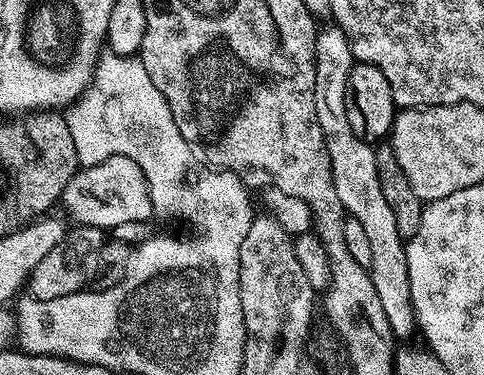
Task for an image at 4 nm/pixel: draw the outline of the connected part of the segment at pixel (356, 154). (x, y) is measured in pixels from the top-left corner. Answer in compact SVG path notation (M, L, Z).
M329 22L329 25L318 27L317 37L315 38L315 114L319 114L319 126L323 130L323 138L327 146L327 154L331 158L331 174L335 182L335 191L339 193L339 202L343 202L346 213L355 222L359 222L359 226L363 226L367 243L371 245L371 266L369 267L369 277L371 282L375 282L375 291L379 294L379 302L383 302L383 314L387 314L387 322L389 323L389 331L394 337L409 336L415 332L415 321L413 319L413 307L411 306L411 290L407 282L407 258L405 257L406 241L399 234L399 226L395 226L395 213L392 212L390 204L387 202L386 196L383 195L383 186L379 186L379 170L375 170L375 148L372 143L363 138L359 138L359 134L355 134L355 130L351 130L351 121L347 119L347 86L349 85L349 75L353 69L355 61L353 58L353 51L349 45L347 34L341 29L336 22Z

